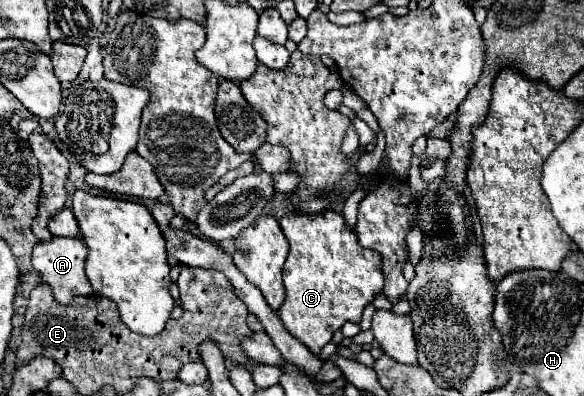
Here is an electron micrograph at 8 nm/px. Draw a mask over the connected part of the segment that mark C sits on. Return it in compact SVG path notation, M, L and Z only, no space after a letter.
M325 210L323 214L301 214L301 212L289 212L281 220L281 230L285 238L289 240L289 256L283 266L283 282L287 290L287 298L283 306L277 310L279 318L283 320L283 326L293 334L297 340L301 340L315 356L319 356L319 350L331 342L333 332L339 330L347 320L359 322L363 308L383 290L383 274L381 274L381 256L375 250L363 248L357 242L357 236L351 228L345 226L343 216Z

